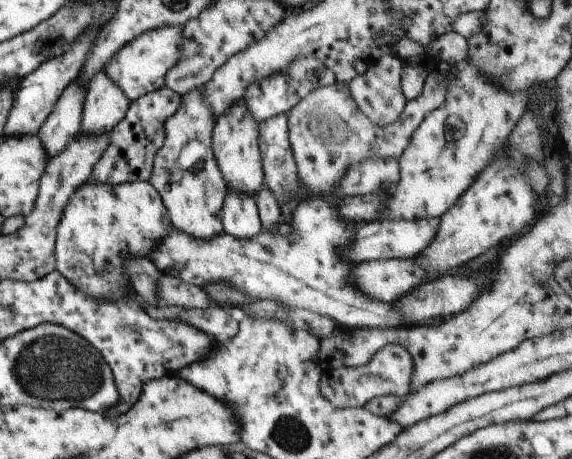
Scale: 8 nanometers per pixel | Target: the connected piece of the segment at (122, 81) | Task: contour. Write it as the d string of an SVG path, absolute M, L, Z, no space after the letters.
M162 25L154 30L144 31L129 40L108 59L103 69L110 80L121 88L129 101L165 86L167 70L174 66L181 56L182 27L180 25Z

